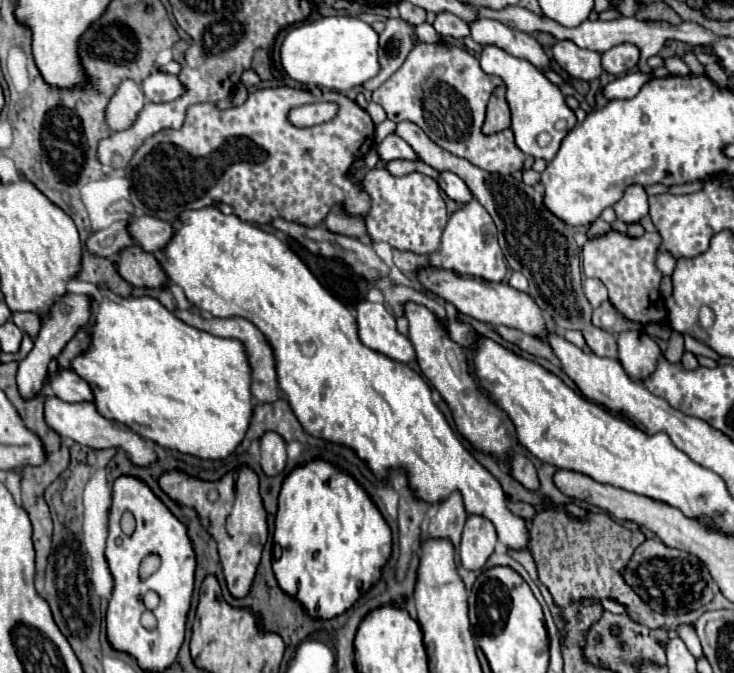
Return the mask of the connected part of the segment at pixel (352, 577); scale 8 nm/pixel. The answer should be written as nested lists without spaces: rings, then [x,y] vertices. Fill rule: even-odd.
[[[313,460],[301,468],[295,468],[283,482],[279,494],[279,510],[275,518],[273,540],[281,546],[283,554],[273,562],[275,578],[291,598],[297,598],[309,618],[333,620],[347,612],[363,592],[371,590],[391,556],[391,530],[367,492],[347,474],[339,472],[323,460]]]

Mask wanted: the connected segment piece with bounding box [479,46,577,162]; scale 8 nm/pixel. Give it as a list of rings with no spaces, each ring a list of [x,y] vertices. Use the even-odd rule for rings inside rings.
[[[483,46],[479,60],[481,60],[483,72],[503,78],[503,82],[507,86],[507,102],[509,102],[509,108],[511,108],[511,130],[513,130],[513,136],[515,136],[515,146],[525,156],[543,158],[543,160],[551,162],[553,156],[559,150],[561,140],[577,124],[575,114],[567,106],[565,96],[561,94],[559,86],[549,82],[531,62],[525,62],[523,58],[515,58],[515,56],[507,54],[505,50],[497,48],[497,46]],[[541,132],[551,134],[551,144],[545,146],[545,148],[541,148],[537,144],[537,136]]]

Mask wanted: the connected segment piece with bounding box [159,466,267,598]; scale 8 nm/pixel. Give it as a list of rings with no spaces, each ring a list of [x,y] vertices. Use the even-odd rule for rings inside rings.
[[[241,466],[239,470],[225,474],[219,482],[201,482],[201,480],[189,478],[183,472],[167,472],[167,474],[163,474],[159,478],[159,486],[179,506],[189,506],[201,518],[209,520],[209,534],[217,542],[217,552],[219,552],[219,558],[221,558],[227,588],[229,588],[233,598],[245,598],[249,594],[249,590],[251,590],[253,576],[255,576],[257,564],[261,560],[261,550],[263,550],[265,540],[267,540],[267,514],[265,514],[265,508],[263,508],[263,502],[261,502],[261,496],[259,496],[259,478],[257,478],[257,474],[253,470],[249,470],[247,466]],[[213,490],[217,492],[217,500],[209,498],[209,494]]]

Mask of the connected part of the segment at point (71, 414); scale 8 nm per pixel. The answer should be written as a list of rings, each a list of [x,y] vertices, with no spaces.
[[[47,396],[47,402],[45,402],[45,420],[47,420],[47,424],[55,432],[59,432],[65,438],[75,440],[81,446],[89,446],[89,448],[95,448],[95,450],[101,450],[101,448],[123,450],[127,454],[127,458],[131,460],[131,464],[135,464],[139,468],[147,468],[147,466],[151,466],[151,464],[155,464],[159,460],[155,448],[149,446],[139,434],[135,434],[127,426],[121,426],[119,422],[107,420],[105,416],[101,416],[97,412],[97,408],[91,402],[69,404],[69,402],[59,400],[57,396]]]

